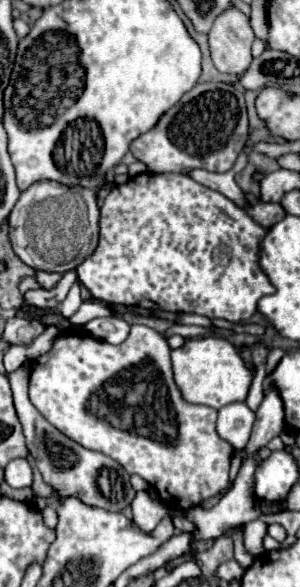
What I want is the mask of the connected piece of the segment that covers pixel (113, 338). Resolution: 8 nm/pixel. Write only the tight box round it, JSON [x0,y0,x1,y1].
[84,316,130,344]

